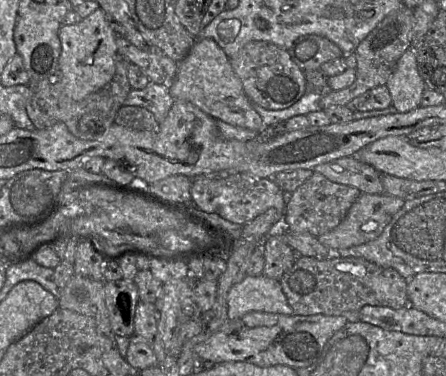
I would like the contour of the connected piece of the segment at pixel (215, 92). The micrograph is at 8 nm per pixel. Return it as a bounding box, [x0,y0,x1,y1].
[168,38,264,131]

